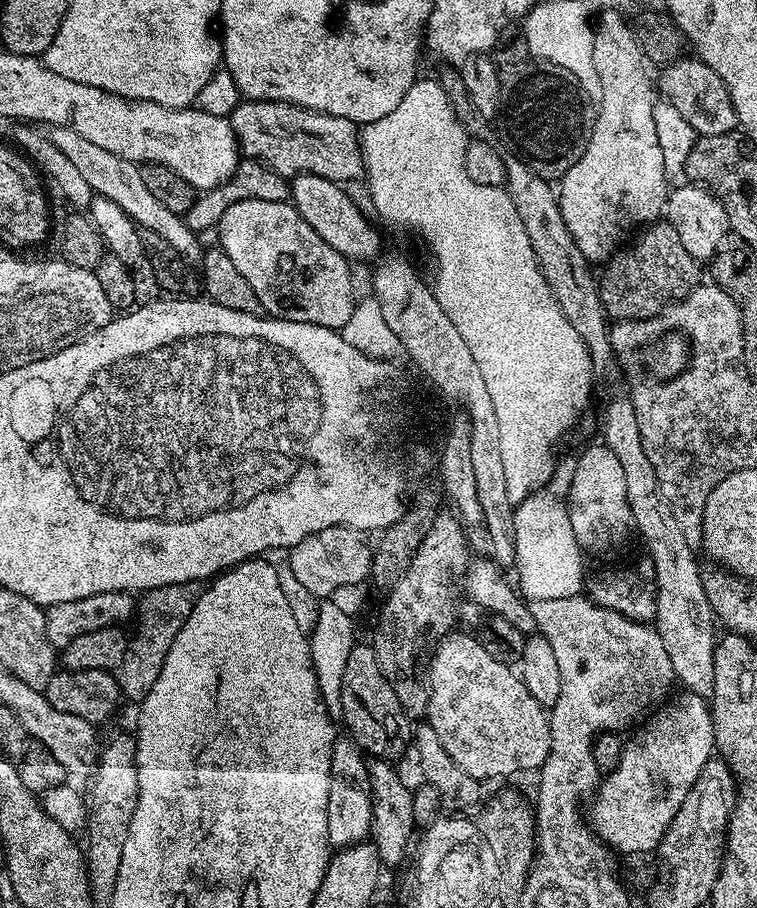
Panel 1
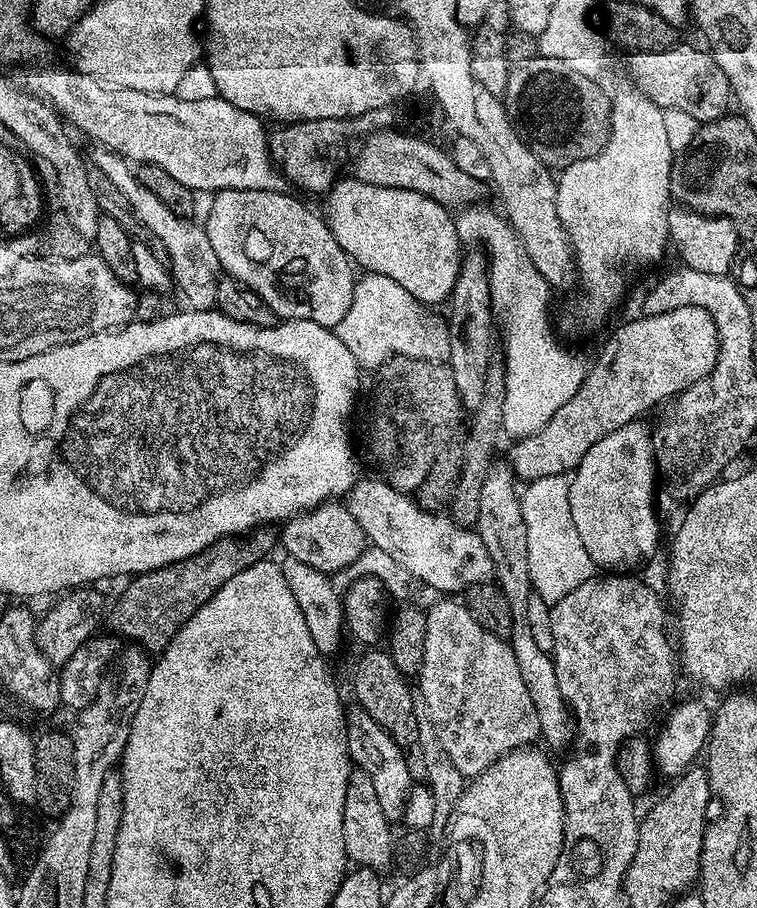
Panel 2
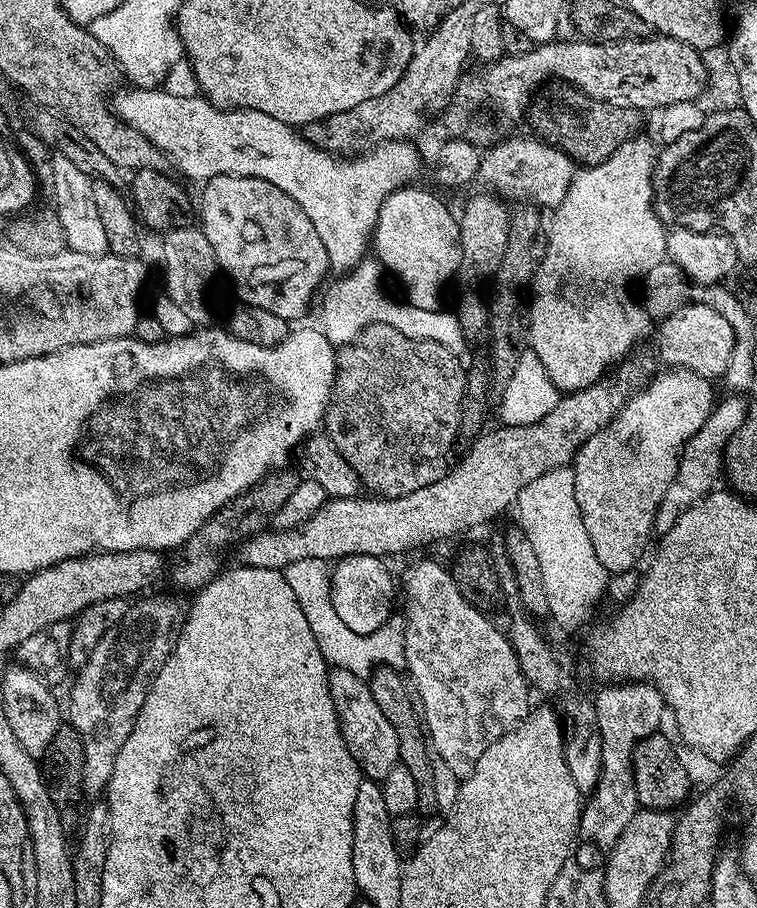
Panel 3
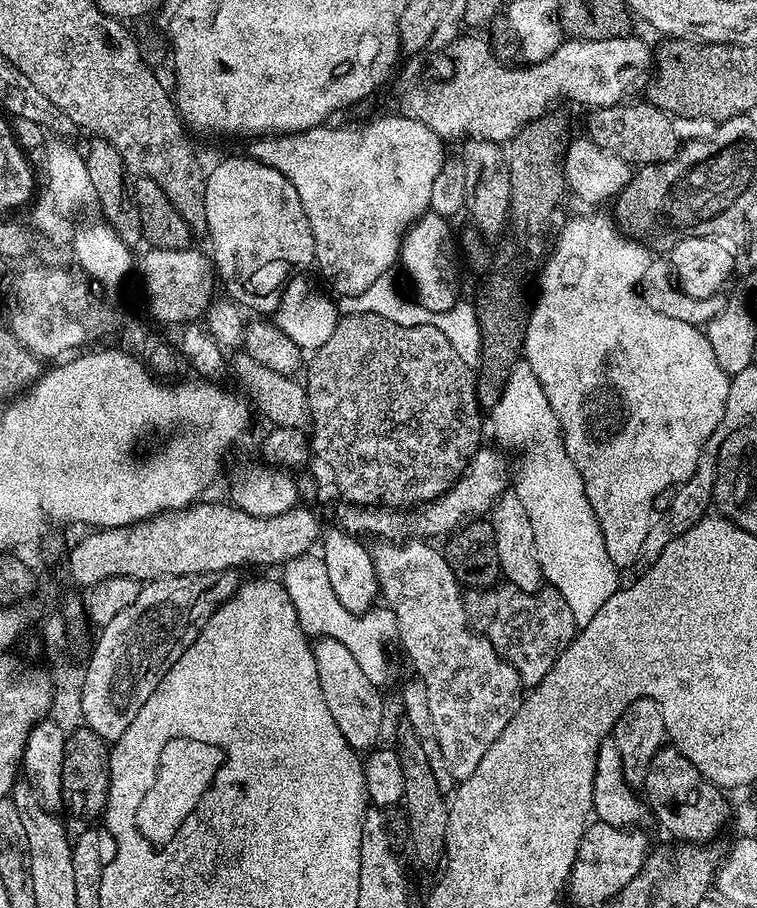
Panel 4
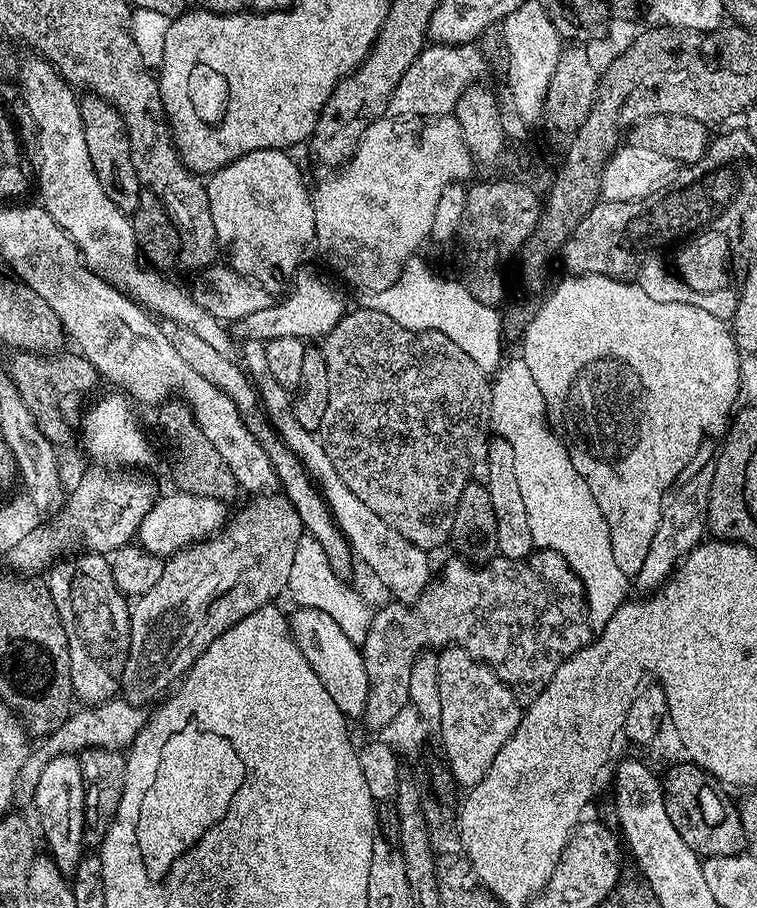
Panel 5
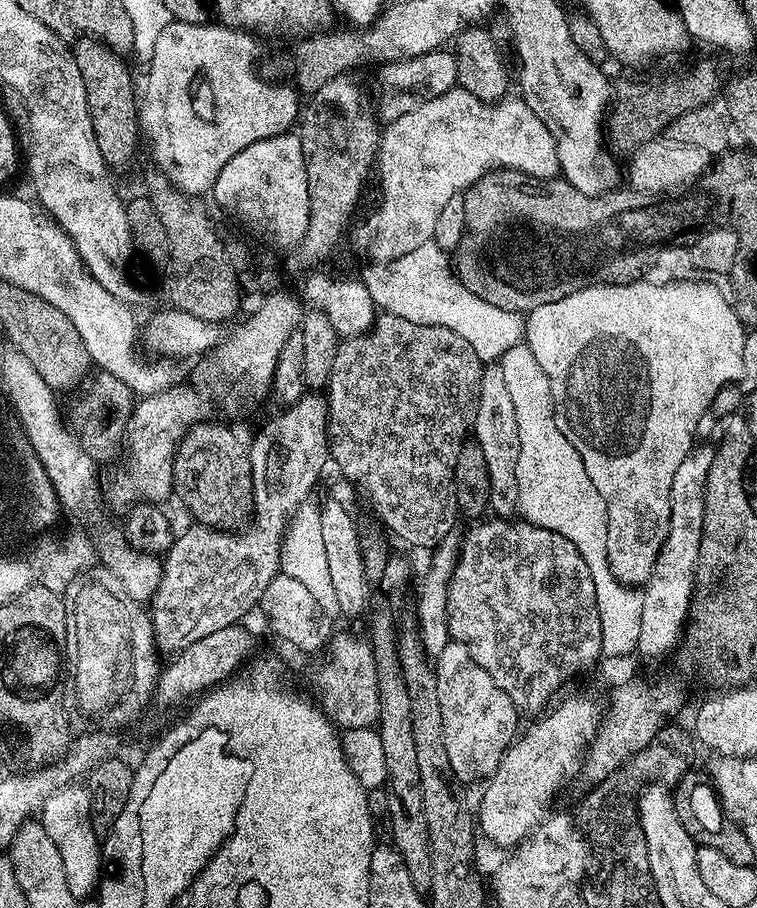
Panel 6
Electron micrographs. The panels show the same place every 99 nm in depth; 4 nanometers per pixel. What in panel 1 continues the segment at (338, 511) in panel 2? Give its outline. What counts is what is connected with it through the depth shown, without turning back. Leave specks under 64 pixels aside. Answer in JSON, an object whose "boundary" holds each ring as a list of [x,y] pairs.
{"boundary":[[[334,526],[326,530],[318,530],[318,534],[310,534],[302,538],[288,553],[286,566],[318,598],[328,598],[334,590],[351,584],[359,585],[369,579],[372,570],[373,545],[368,544],[369,537],[357,528]]]}

